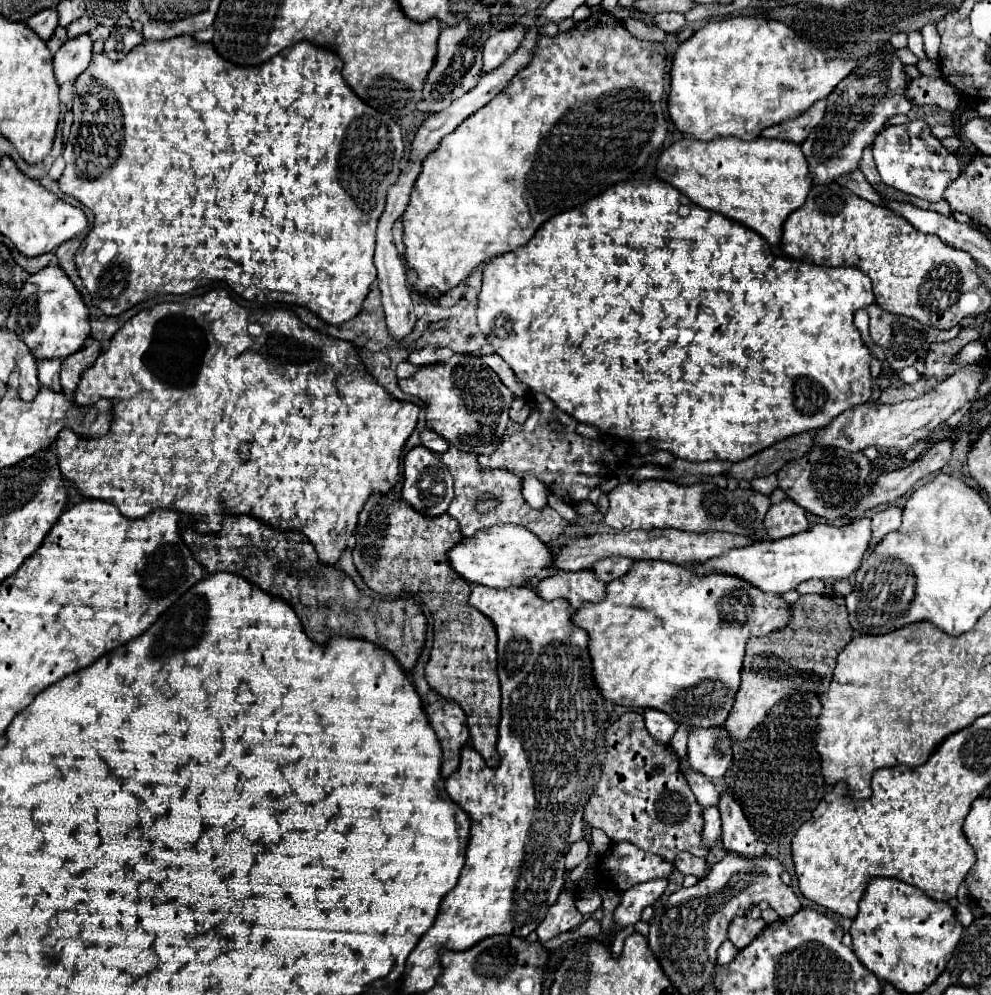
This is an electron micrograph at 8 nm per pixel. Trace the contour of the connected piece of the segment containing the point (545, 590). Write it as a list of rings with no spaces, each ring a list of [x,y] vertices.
[[[560,570],[554,576],[544,578],[536,590],[544,600],[566,598],[572,608],[580,608],[584,602],[602,602],[606,596],[606,584],[598,582],[592,570]]]

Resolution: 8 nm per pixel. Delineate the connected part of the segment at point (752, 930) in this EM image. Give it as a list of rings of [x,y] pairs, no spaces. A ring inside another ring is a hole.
[[[734,918],[734,922],[730,924],[730,930],[728,930],[728,940],[738,948],[742,950],[744,946],[748,946],[758,934],[760,930],[766,928],[766,922],[764,920],[744,920],[744,918]]]

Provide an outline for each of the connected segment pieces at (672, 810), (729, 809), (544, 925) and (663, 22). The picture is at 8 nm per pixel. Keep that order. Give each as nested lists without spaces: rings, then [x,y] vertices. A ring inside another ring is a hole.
[[[626,712],[606,730],[608,756],[602,764],[602,778],[594,796],[584,806],[584,822],[590,828],[600,828],[614,842],[634,842],[650,850],[670,864],[678,852],[708,856],[708,848],[700,842],[702,808],[696,802],[684,774],[678,770],[678,756],[672,746],[662,746],[650,738],[640,712]]]
[[[730,792],[720,794],[718,812],[722,818],[722,844],[726,850],[740,856],[762,856],[766,844],[756,838],[750,822]]]
[[[562,892],[558,896],[558,902],[550,906],[550,910],[546,912],[546,918],[536,928],[536,934],[540,942],[548,942],[560,936],[562,932],[572,930],[580,922],[582,922],[582,914],[576,908],[576,896],[568,896],[568,892]]]
[[[662,12],[662,14],[658,14],[654,20],[656,20],[656,26],[658,26],[660,30],[668,32],[668,34],[680,32],[682,26],[686,24],[684,14],[678,14],[678,12]]]

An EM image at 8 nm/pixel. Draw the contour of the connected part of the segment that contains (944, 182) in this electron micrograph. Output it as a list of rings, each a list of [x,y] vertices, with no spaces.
[[[910,120],[906,124],[888,126],[874,140],[872,154],[880,178],[886,186],[892,186],[916,198],[924,198],[928,202],[944,200],[946,186],[952,182],[952,178],[958,178],[962,170],[962,162],[958,154],[948,152],[942,146],[942,142],[934,138],[930,124],[926,124],[924,120]]]

